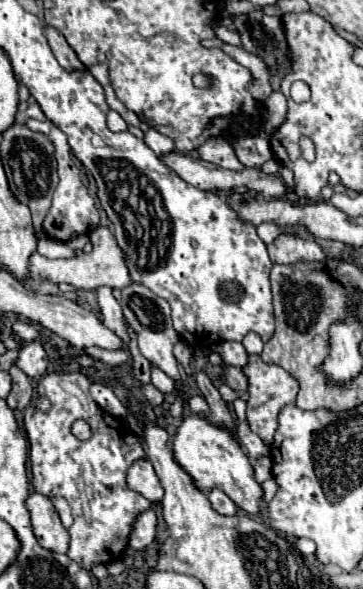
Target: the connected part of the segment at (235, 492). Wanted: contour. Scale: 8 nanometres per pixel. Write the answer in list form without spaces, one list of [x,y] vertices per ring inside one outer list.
[[[195,413],[185,417],[185,421],[181,423],[181,427],[177,429],[177,435],[173,439],[173,455],[175,455],[177,463],[197,481],[195,485],[201,491],[207,493],[213,487],[217,487],[223,493],[227,493],[233,499],[233,503],[239,509],[247,511],[249,515],[263,513],[263,509],[265,509],[263,489],[255,479],[249,457],[245,455],[239,441],[235,441],[233,433],[227,427],[217,427],[217,425],[209,423],[205,417],[195,415]]]

